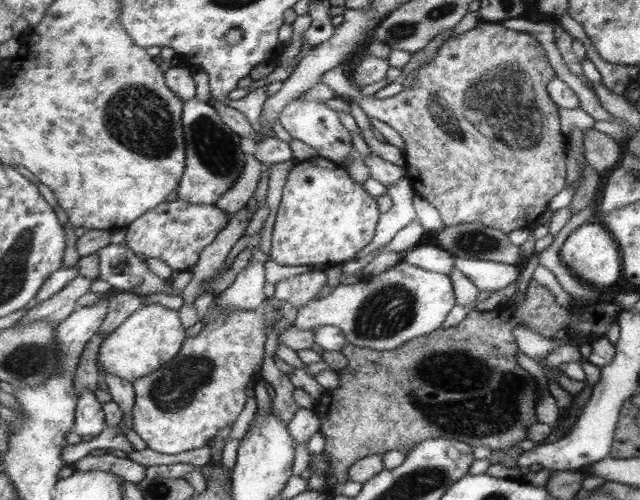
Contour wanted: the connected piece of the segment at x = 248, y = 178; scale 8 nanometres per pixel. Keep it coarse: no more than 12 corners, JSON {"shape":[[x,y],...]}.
{"shape":[[246,155],[240,178],[215,202],[227,220],[241,210],[261,177],[261,163]]}

